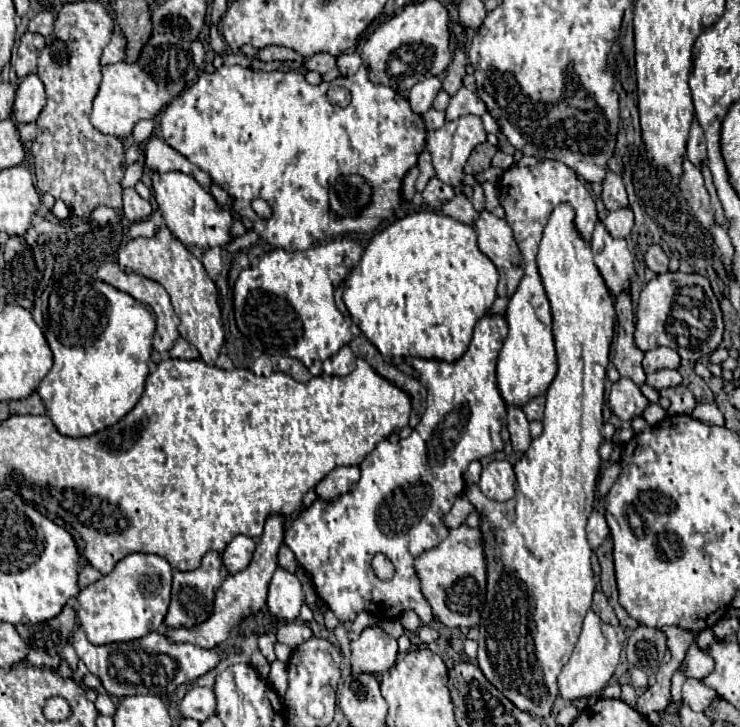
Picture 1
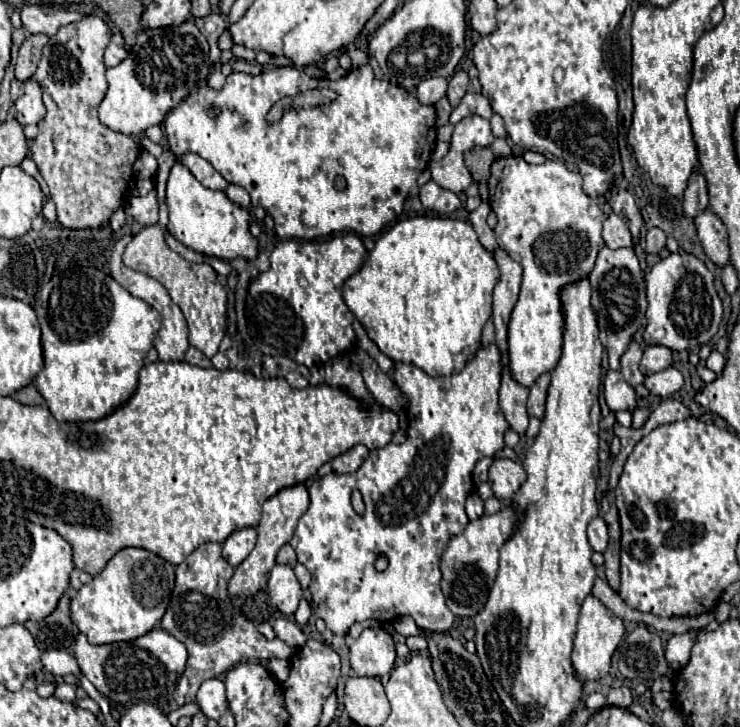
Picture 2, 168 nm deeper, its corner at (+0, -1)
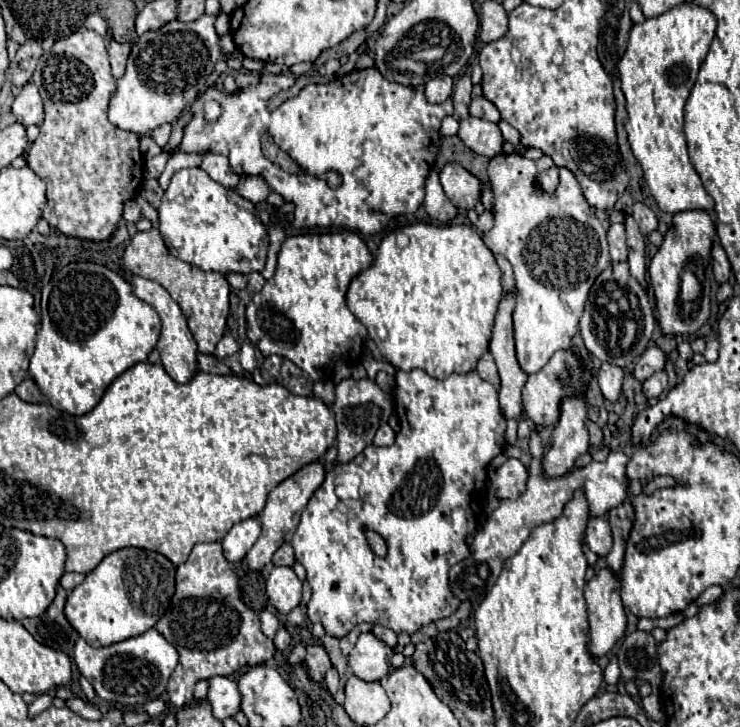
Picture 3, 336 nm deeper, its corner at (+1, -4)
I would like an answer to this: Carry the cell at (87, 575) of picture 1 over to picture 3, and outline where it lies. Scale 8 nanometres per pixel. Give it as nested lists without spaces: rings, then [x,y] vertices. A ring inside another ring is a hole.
[[[65,573],[59,581],[59,585],[65,589],[65,591],[71,591],[73,587],[77,587],[85,577],[81,573]]]

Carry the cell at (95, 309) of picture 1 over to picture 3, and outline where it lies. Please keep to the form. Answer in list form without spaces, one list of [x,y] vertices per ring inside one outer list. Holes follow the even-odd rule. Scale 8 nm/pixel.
[[[69,263],[51,277],[51,297],[47,311],[41,313],[41,329],[31,357],[31,377],[53,407],[59,407],[71,415],[85,415],[91,407],[95,407],[95,403],[99,403],[103,391],[115,377],[135,363],[147,361],[147,355],[159,339],[159,329],[161,321],[157,311],[149,303],[135,297],[131,283],[121,275],[97,263]]]

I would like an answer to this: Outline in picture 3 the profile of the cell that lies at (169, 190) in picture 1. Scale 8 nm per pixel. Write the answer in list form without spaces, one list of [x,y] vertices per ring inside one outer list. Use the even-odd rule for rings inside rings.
[[[201,167],[179,169],[159,205],[159,231],[171,255],[203,271],[243,273],[265,269],[269,235],[251,201],[215,183]]]

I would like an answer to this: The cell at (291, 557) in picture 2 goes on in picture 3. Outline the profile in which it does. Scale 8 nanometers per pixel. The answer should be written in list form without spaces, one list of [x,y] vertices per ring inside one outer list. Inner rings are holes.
[[[283,543],[271,557],[271,565],[277,567],[277,565],[287,565],[291,567],[295,563],[295,557],[293,557],[293,547],[289,543]]]

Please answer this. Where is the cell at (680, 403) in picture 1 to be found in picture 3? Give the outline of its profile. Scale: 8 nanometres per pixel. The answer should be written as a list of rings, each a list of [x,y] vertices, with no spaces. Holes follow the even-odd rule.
[[[603,363],[597,375],[597,381],[599,381],[603,397],[609,401],[617,401],[621,393],[621,383],[623,383],[623,369],[611,363]]]

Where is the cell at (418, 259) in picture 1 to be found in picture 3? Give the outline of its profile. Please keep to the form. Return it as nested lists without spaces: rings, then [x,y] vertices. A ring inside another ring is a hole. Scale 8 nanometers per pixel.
[[[415,223],[390,232],[381,241],[373,265],[351,281],[347,305],[367,327],[369,337],[393,367],[401,371],[423,369],[435,379],[445,379],[451,373],[463,375],[477,367],[477,361],[489,349],[491,329],[501,297],[499,265],[473,227]]]

